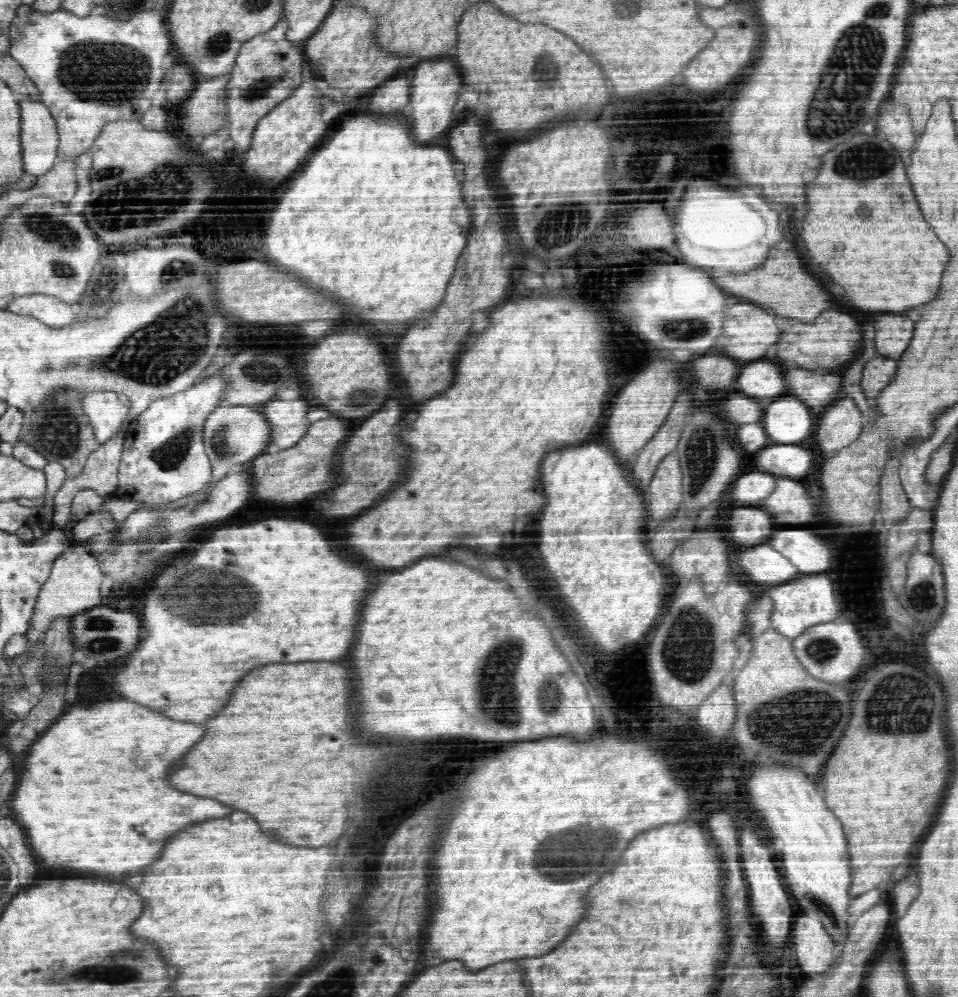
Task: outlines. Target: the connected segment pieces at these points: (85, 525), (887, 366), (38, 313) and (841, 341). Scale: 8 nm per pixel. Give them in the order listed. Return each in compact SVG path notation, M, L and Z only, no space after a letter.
M98 511L90 513L84 520L69 521L66 526L57 526L51 523L50 527L60 528L65 536L69 539L70 544L81 547L92 547L95 541L101 539L116 528L116 520L108 511Z
M872 357L872 360L866 362L864 366L860 382L864 396L871 399L878 398L878 394L890 384L890 380L896 378L894 374L896 374L896 362L892 358Z
M34 294L17 297L6 310L20 315L28 314L52 328L62 328L74 322L74 308L60 304L64 302L49 295Z
M830 310L830 312L820 314L814 322L808 322L808 324L796 319L785 320L782 318L780 321L785 327L784 330L788 330L788 332L782 332L780 342L776 342L776 346L779 346L777 354L780 356L780 360L784 360L784 362L790 360L800 368L834 370L839 366L844 367L844 364L854 360L856 352L862 348L862 328L850 314L844 314L844 312Z

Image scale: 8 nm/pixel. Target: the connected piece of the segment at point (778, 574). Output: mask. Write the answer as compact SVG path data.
M768 544L746 548L744 552L740 552L738 564L754 582L780 584L798 578L798 568Z

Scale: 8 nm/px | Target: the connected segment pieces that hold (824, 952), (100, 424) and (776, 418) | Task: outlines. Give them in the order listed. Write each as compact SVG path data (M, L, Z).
M806 912L794 920L792 940L796 946L796 960L804 972L820 972L828 968L835 956L835 943L827 933L822 921L815 915Z
M88 392L81 396L82 411L89 418L89 424L95 434L98 444L111 441L116 434L119 434L122 422L129 414L128 406L120 402L119 393L108 392Z
M798 398L776 400L763 411L761 420L769 442L802 442L815 426L810 407Z

